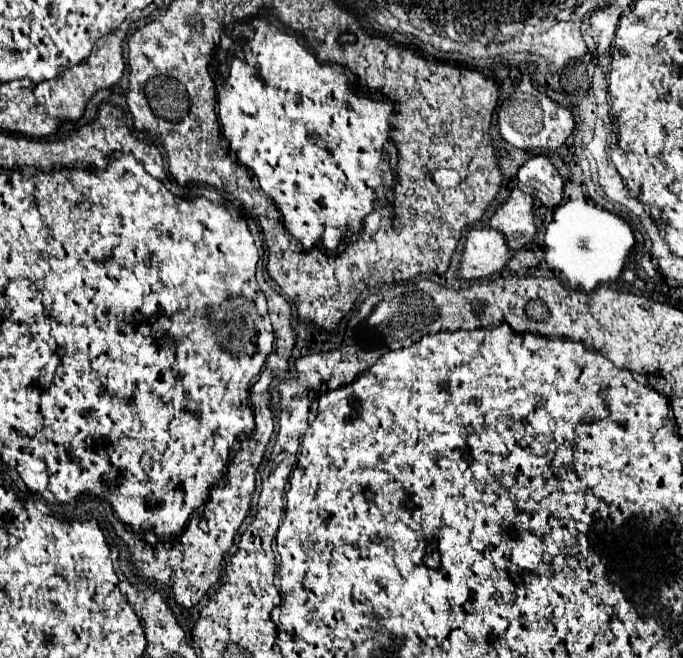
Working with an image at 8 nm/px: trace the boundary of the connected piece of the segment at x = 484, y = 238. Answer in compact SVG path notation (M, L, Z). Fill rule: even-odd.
M480 228L470 230L466 234L462 260L458 266L458 278L460 280L478 280L486 278L494 272L500 272L512 252L506 246L506 240L502 234L498 234L492 228Z

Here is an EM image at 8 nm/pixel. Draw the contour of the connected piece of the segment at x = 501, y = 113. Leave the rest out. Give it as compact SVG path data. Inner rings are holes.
M526 74L522 82L514 88L512 96L506 98L498 110L498 130L500 136L514 148L528 150L528 148L544 148L556 150L560 148L574 130L574 118L568 108L558 106L546 94L538 92Z

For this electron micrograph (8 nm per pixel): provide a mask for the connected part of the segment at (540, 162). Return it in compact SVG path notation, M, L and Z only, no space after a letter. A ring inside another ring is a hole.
M546 156L530 158L520 170L518 180L522 186L530 186L532 194L548 208L556 208L562 202L564 180Z

